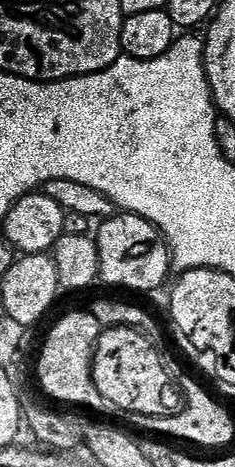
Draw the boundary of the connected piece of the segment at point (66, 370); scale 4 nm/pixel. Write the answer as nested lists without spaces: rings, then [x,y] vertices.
[[[86,308],[64,315],[51,328],[38,358],[38,382],[48,397],[70,406],[87,406],[90,410],[103,409],[107,405],[94,383],[94,349],[103,329],[101,322]]]

